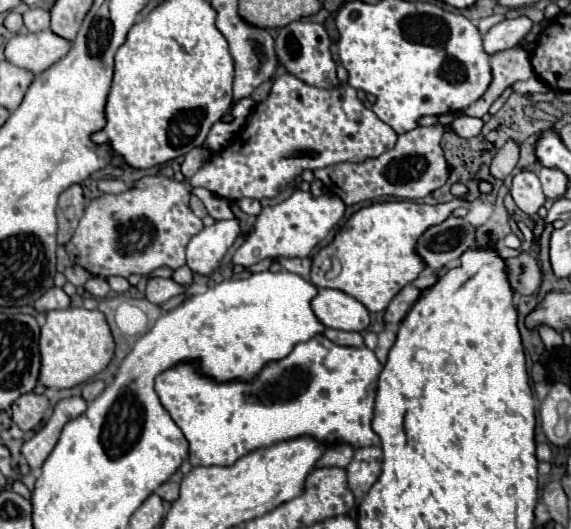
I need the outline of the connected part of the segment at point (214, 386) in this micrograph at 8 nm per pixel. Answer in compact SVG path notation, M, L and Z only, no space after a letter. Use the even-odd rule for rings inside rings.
M317 335L321 339L309 339L299 343L291 355L277 363L269 363L257 379L249 383L231 381L231 383L215 383L209 377L203 377L197 365L177 365L155 379L155 391L171 413L173 421L179 425L183 435L189 441L189 461L193 467L197 465L233 465L239 457L255 451L259 447L269 447L277 441L295 439L301 435L313 435L317 441L325 445L333 443L349 443L351 447L369 447L379 445L379 435L371 429L373 409L375 409L375 393L377 393L377 377L381 373L381 363L375 353L367 347L339 347L325 339L325 335Z

